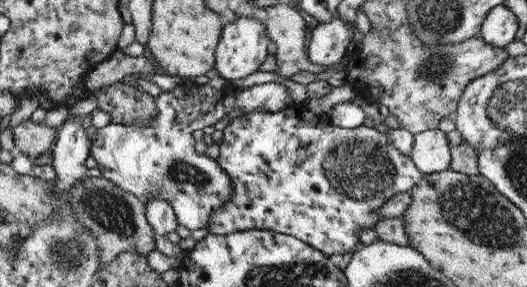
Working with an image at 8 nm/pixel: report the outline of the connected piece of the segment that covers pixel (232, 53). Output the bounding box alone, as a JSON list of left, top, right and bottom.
[213,16,267,80]

